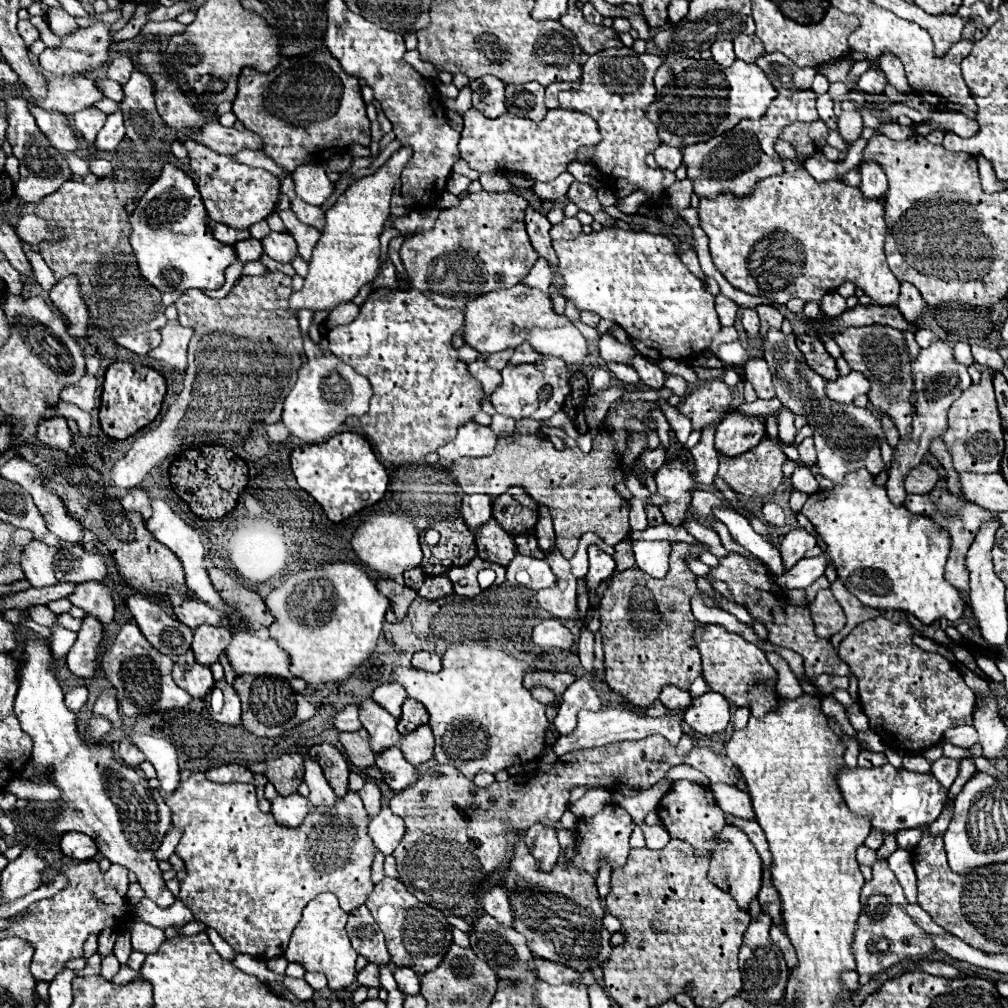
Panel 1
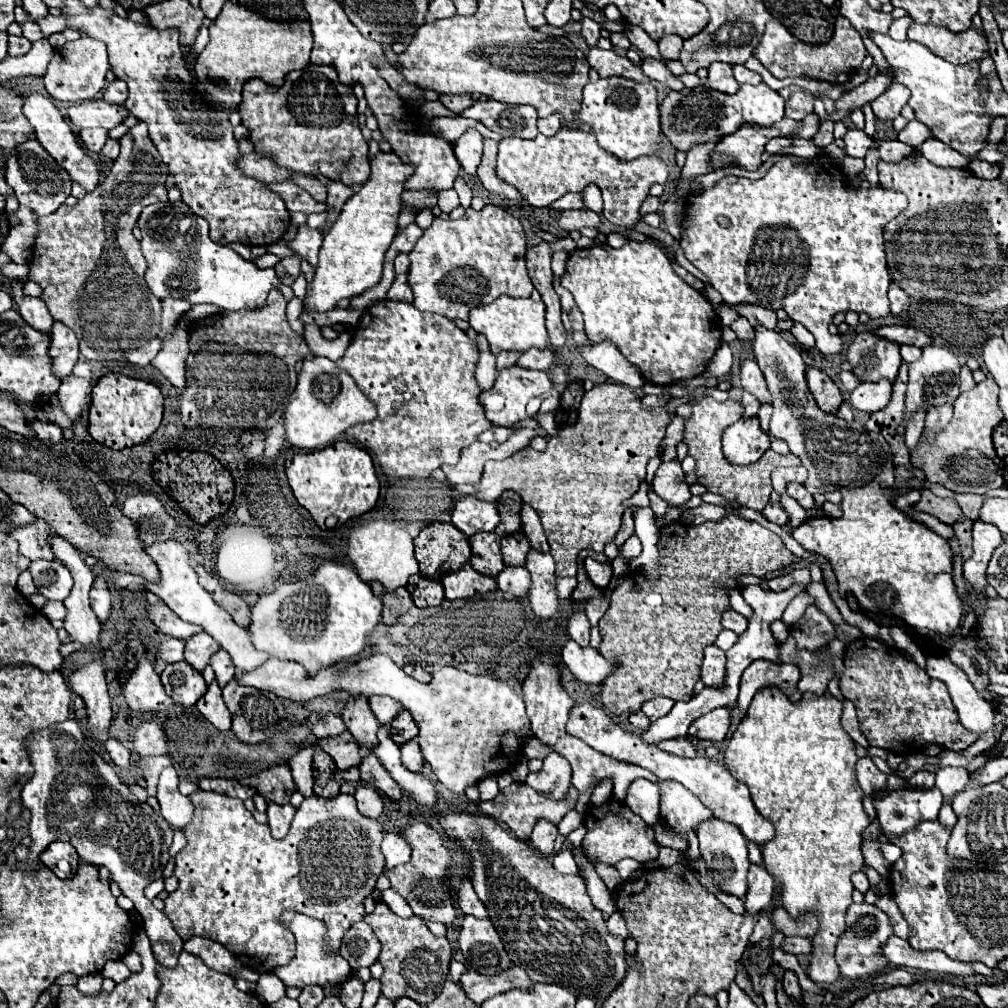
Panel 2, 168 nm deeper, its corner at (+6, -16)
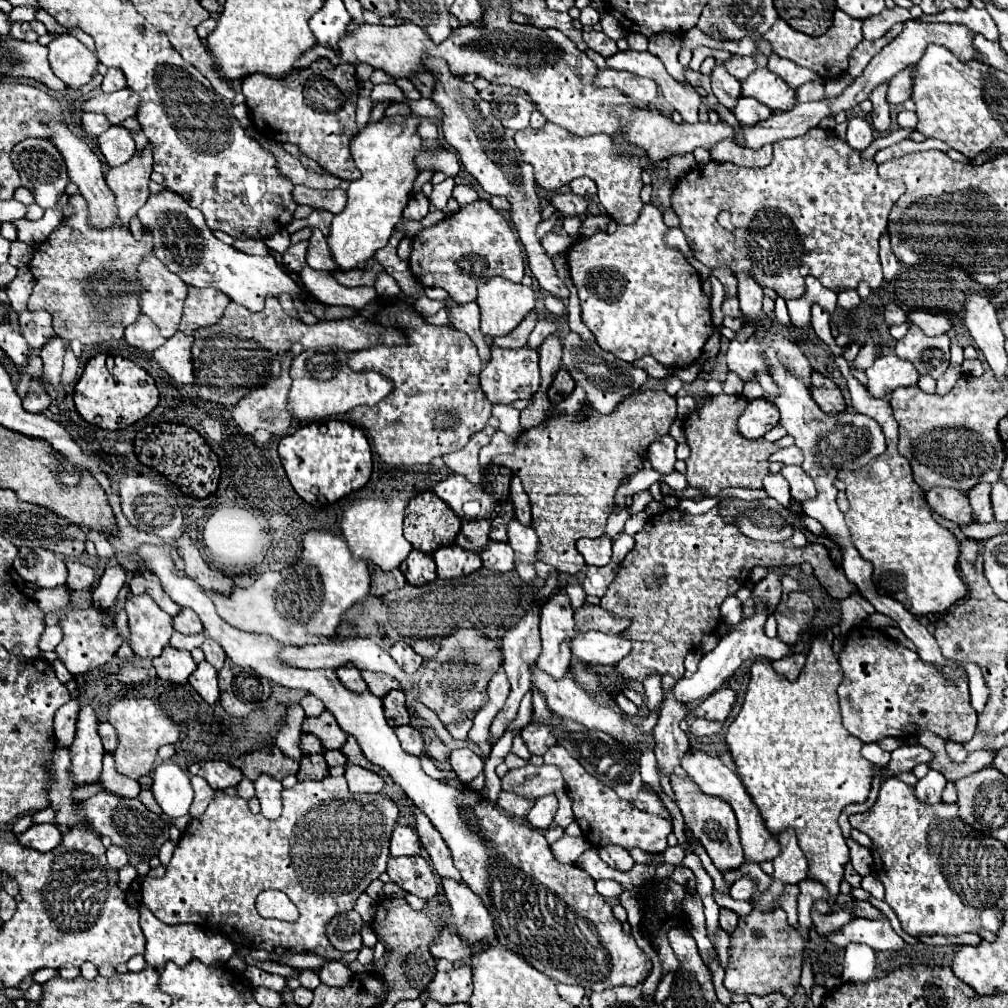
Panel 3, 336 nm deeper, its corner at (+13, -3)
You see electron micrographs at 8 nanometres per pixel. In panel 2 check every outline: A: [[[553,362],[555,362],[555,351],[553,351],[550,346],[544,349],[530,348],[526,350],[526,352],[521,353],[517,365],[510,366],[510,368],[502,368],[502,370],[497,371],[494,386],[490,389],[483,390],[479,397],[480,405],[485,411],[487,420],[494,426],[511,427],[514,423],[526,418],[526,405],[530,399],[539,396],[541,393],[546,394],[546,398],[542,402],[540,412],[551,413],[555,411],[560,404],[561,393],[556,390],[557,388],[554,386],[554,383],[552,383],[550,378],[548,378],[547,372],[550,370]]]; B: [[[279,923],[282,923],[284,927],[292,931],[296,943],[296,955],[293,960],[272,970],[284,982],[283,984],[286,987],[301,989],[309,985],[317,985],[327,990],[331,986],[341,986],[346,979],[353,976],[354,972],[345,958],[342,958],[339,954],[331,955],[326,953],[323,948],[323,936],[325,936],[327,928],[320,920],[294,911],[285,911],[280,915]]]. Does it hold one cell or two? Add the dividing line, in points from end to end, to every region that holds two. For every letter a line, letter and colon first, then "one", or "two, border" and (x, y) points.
A: two, border (516, 365), (531, 369), (546, 372)
B: one

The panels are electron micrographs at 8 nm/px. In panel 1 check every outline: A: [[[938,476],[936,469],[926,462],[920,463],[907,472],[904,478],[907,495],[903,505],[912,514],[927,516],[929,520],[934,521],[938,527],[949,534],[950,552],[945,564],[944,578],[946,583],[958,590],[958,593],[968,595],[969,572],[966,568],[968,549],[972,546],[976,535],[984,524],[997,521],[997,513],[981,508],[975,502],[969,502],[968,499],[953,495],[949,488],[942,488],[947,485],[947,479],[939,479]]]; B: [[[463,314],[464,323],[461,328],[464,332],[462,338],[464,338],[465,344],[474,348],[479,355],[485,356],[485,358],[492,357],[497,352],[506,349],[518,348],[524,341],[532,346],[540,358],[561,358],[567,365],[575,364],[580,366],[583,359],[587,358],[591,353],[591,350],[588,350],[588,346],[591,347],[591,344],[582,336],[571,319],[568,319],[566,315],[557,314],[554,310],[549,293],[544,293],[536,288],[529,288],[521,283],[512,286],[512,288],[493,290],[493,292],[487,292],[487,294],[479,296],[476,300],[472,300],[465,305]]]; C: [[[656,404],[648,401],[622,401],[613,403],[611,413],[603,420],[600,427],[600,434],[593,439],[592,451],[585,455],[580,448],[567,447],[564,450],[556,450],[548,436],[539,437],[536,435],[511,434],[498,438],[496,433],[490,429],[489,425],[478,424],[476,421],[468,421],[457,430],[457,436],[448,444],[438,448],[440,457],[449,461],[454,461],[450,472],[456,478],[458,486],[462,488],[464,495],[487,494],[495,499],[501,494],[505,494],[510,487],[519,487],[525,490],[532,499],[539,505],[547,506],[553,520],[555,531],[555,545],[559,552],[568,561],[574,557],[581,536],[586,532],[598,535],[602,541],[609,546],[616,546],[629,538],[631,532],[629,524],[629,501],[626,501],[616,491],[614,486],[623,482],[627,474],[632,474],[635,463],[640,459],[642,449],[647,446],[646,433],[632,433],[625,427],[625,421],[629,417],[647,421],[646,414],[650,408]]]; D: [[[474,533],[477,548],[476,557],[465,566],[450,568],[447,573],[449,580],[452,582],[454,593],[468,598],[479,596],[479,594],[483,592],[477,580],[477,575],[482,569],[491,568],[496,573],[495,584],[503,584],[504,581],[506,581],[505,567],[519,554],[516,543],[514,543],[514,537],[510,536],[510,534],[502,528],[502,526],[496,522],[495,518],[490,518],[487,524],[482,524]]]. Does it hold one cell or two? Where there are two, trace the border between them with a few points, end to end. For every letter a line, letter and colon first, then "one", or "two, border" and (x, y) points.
A: two, border (938, 478), (929, 491), (907, 494)
B: one
C: two, border (498, 438), (490, 454), (484, 456), (464, 456), (454, 462)
D: two, border (477, 554), (480, 558), (499, 563), (504, 567)

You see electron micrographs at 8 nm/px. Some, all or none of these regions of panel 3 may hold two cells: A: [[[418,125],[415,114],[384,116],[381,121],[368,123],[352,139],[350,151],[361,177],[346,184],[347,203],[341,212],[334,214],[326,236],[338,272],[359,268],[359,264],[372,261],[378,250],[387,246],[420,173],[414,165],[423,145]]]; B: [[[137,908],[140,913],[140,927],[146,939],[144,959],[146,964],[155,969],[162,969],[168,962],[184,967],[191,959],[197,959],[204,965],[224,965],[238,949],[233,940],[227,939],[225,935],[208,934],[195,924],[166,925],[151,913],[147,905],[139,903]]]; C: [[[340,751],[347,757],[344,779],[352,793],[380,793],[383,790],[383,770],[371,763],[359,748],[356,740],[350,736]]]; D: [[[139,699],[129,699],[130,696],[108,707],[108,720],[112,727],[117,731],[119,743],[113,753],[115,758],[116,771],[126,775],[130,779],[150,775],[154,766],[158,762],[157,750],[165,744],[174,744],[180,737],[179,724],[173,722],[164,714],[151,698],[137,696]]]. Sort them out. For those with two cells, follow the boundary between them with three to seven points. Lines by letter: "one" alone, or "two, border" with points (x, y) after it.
A: one
B: one
C: two, border (348, 764), (356, 764), (371, 771), (382, 773)
D: one

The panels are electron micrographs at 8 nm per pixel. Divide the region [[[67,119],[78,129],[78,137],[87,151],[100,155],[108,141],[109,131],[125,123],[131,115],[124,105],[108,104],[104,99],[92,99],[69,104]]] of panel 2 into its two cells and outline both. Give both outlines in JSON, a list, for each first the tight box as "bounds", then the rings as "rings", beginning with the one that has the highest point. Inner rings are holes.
[{"bounds":[67,98,131,131],"rings":[[[101,98],[69,104],[67,111],[67,119],[76,129],[102,127],[110,131],[131,115],[124,105],[108,104]]]},{"bounds":[78,127,109,155],"rings":[[[102,127],[78,129],[78,137],[87,151],[100,155],[102,147],[108,141],[109,131]]]}]

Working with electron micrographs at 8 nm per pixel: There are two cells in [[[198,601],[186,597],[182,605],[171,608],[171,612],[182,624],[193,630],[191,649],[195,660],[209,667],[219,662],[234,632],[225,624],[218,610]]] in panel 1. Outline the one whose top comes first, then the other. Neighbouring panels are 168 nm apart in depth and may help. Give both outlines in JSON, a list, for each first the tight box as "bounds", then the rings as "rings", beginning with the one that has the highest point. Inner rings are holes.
[{"bounds":[171,598,225,630],"rings":[[[184,598],[181,606],[171,608],[171,612],[182,624],[186,624],[191,630],[196,630],[203,624],[210,626],[221,626],[225,624],[218,610],[198,602],[199,600],[188,600]]]},{"bounds":[191,624,233,667],"rings":[[[203,624],[193,630],[191,649],[195,660],[208,667],[219,662],[221,654],[225,653],[230,645],[233,633],[226,624],[221,626]]]}]

